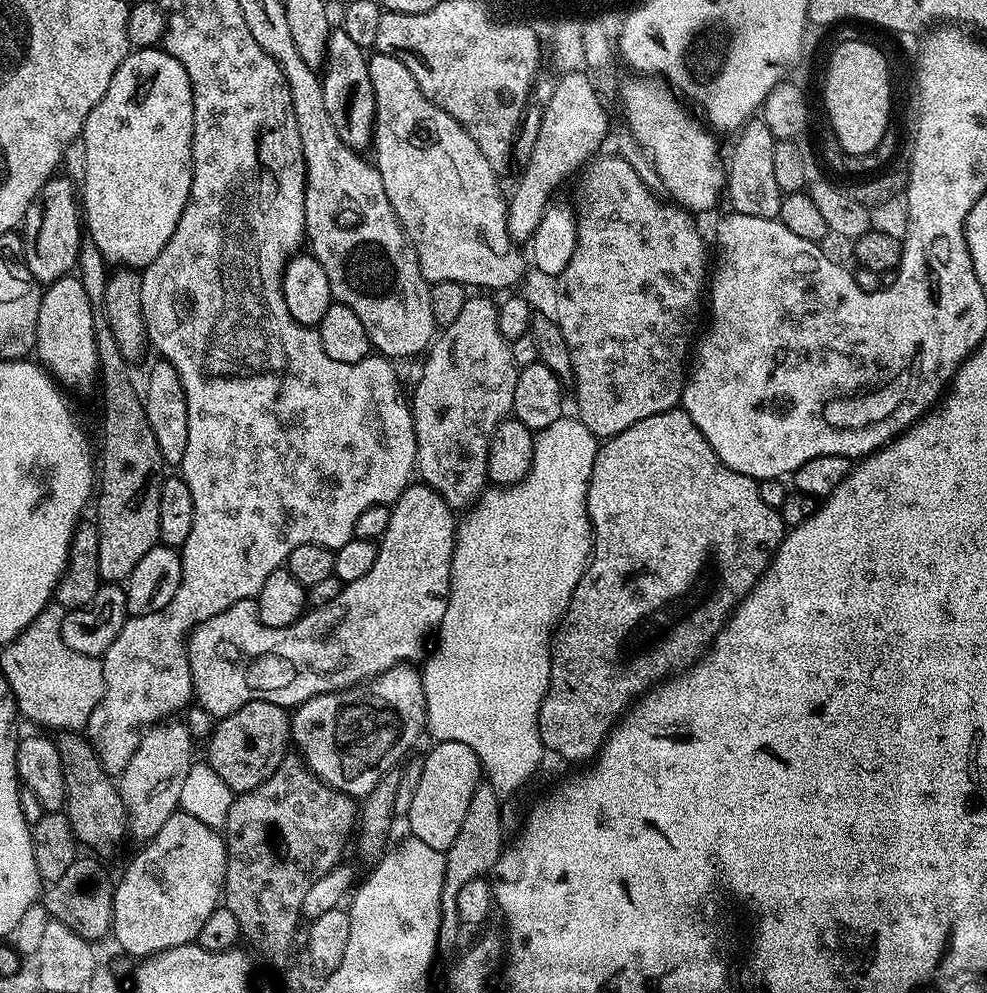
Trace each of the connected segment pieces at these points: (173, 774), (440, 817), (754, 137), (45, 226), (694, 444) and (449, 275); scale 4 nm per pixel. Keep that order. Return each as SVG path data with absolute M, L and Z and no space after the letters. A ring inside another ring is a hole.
M169 718L159 724L152 725L143 736L140 737L140 745L138 750L134 750L134 754L130 758L130 762L126 762L124 769L118 773L118 787L122 802L125 804L125 810L128 812L127 831L134 839L139 842L147 842L154 838L154 834L158 834L158 830L162 830L162 826L166 822L166 818L170 818L180 808L180 795L182 794L182 786L186 786L186 782L193 775L194 764L192 768L192 732L184 724L179 724L179 719Z
M442 740L433 745L428 757L423 757L422 778L418 778L418 790L414 790L406 823L413 837L445 853L454 838L458 838L462 817L470 806L470 798L474 798L477 784L481 783L482 769L474 750L462 740Z
M763 118L749 120L739 129L736 138L736 145L732 148L732 161L727 161L726 164L726 200L728 196L732 203L731 211L750 214L750 218L775 220L780 215L784 201L778 181L774 179L774 146L777 138L770 134L770 126L766 126Z
M60 174L53 176L51 180L45 182L42 190L38 190L34 202L30 202L30 206L26 210L22 225L24 261L26 266L30 266L30 274L34 274L34 278L42 286L53 284L58 278L69 275L77 267L79 258L79 244L82 235L82 200L78 195L77 185L75 188L70 181L63 180L62 176Z
M680 406L662 414L654 414L650 418L642 418L642 422L634 422L634 426L622 430L622 434L607 437L597 447L594 470L590 474L590 482L588 483L588 513L584 516L584 520L588 520L588 529L591 530L592 555L578 586L572 591L568 609L561 616L552 637L550 686L540 707L538 734L549 753L557 752L564 760L589 759L588 761L591 761L600 755L600 750L604 747L605 740L608 739L608 733L616 727L622 713L633 701L643 696L661 678L671 677L673 674L687 669L704 655L706 649L720 633L720 629L723 628L730 610L735 608L743 600L744 595L760 581L760 576L771 564L778 546L784 541L786 525L777 509L766 506L766 502L762 502L759 483L753 480L751 476L738 474L738 470L730 470L730 466L723 464L718 458L718 454L714 454L710 442L706 442L702 430L698 430L698 426L694 426L690 414L686 414L683 407ZM712 571L716 571L716 576L712 576L708 580L708 575ZM707 584L708 597L704 600L704 608L694 609L692 620L676 620L673 624L666 625L664 632L660 628L648 632L644 623L651 616L658 615L663 608L674 607L683 596L688 596L691 592L706 587Z
M376 52L368 56L368 64L370 81L376 99L376 119L370 147L372 152L376 151L374 163L382 178L382 186L386 186L386 198L390 198L390 206L394 206L394 214L398 214L398 222L402 226L402 230L412 241L414 250L418 254L418 266L424 277L428 279L429 285L438 282L458 282L472 290L515 289L512 287L524 276L526 256L525 253L524 256L520 253L521 245L513 240L512 235L508 232L508 201L505 193L500 193L501 177L496 169L490 166L490 162L486 162L486 154L482 154L482 150L478 150L478 142L474 142L474 138L470 138L470 134L466 134L464 127L454 118L450 118L450 114L446 114L446 110L442 110L434 102L430 102L430 98L426 98L426 94L422 94L418 82L414 82L414 74L410 74L410 70L406 70L406 66L402 66L402 62L398 62L398 58L385 52Z

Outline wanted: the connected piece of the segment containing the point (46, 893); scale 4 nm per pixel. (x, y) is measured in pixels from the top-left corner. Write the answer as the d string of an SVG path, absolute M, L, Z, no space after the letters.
M77 855L66 869L66 874L43 889L41 905L53 920L70 926L75 933L89 942L108 936L113 920L113 881L108 881L108 872L92 856Z

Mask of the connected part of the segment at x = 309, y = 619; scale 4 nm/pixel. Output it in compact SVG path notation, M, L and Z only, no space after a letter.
M423 482L409 484L391 509L390 526L378 541L374 566L362 578L343 585L334 602L305 611L290 626L275 628L262 623L255 599L239 600L193 630L188 638L188 657L198 704L200 700L201 706L215 718L234 714L234 710L252 700L274 702L279 708L292 710L318 694L355 688L400 664L411 665L416 662L412 660L425 659L424 639L439 629L442 614L446 614L458 520L452 517L454 509Z

